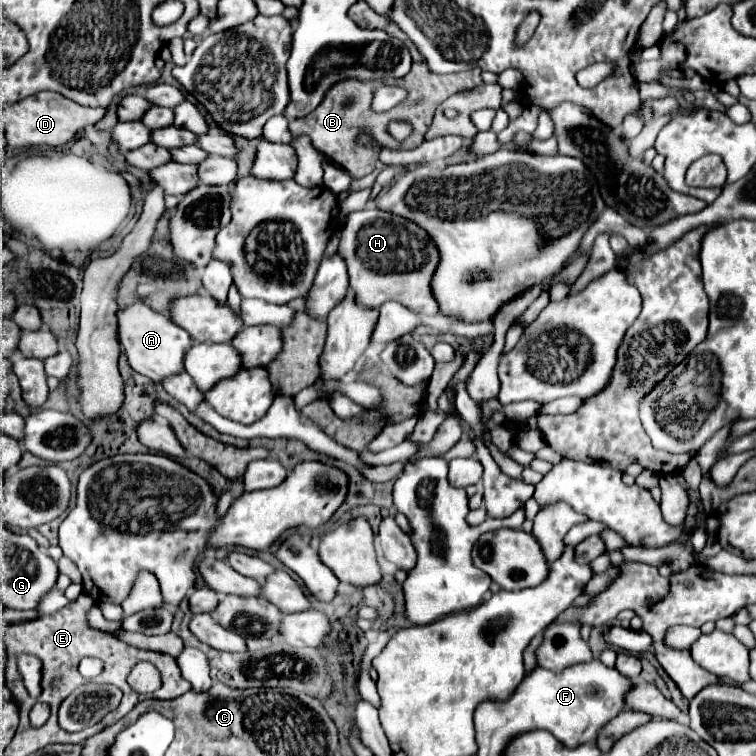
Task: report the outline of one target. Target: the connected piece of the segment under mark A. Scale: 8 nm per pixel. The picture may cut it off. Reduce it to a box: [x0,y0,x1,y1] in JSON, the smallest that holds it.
[118,303,194,383]

